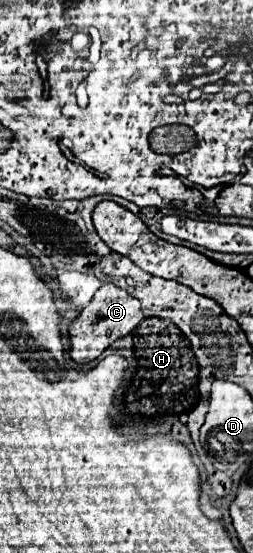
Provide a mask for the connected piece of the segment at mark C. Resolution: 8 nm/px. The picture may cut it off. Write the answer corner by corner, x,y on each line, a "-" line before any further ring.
104,283
96,291
94,299
80,311
80,315
70,325
70,341
72,341
70,357
76,363
94,361
116,339
126,337
128,333
132,333
140,325
142,319
144,319
144,315
142,315
142,309
140,309
138,299
134,299
128,291
124,291
120,287
114,287
114,283
112,285
110,283

